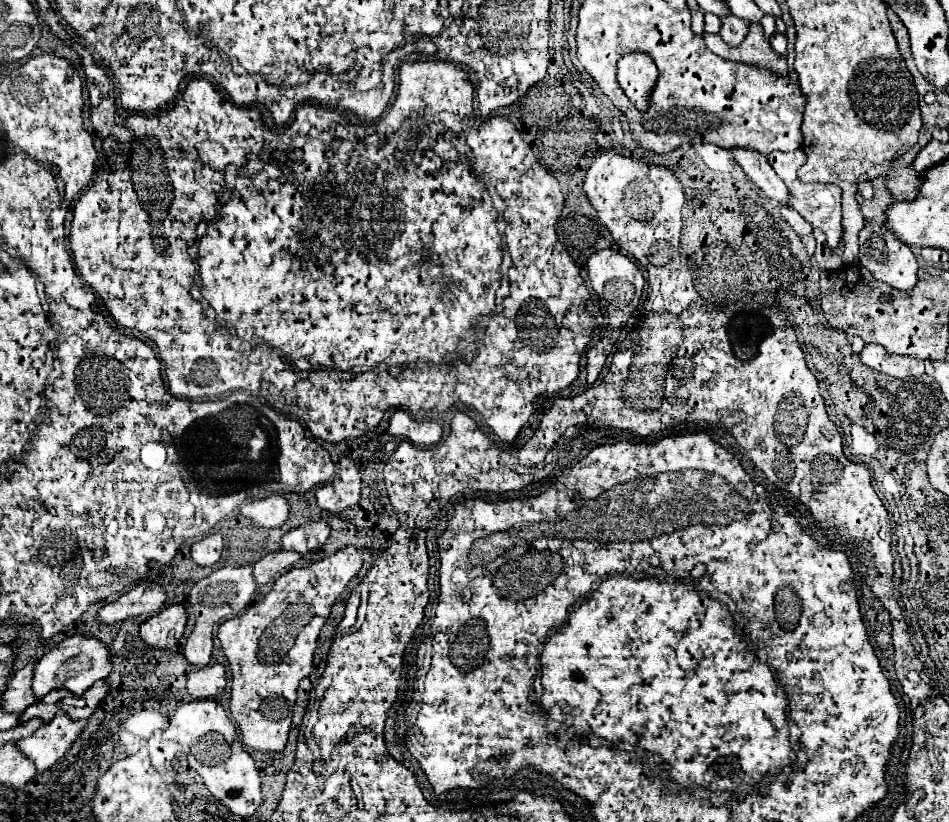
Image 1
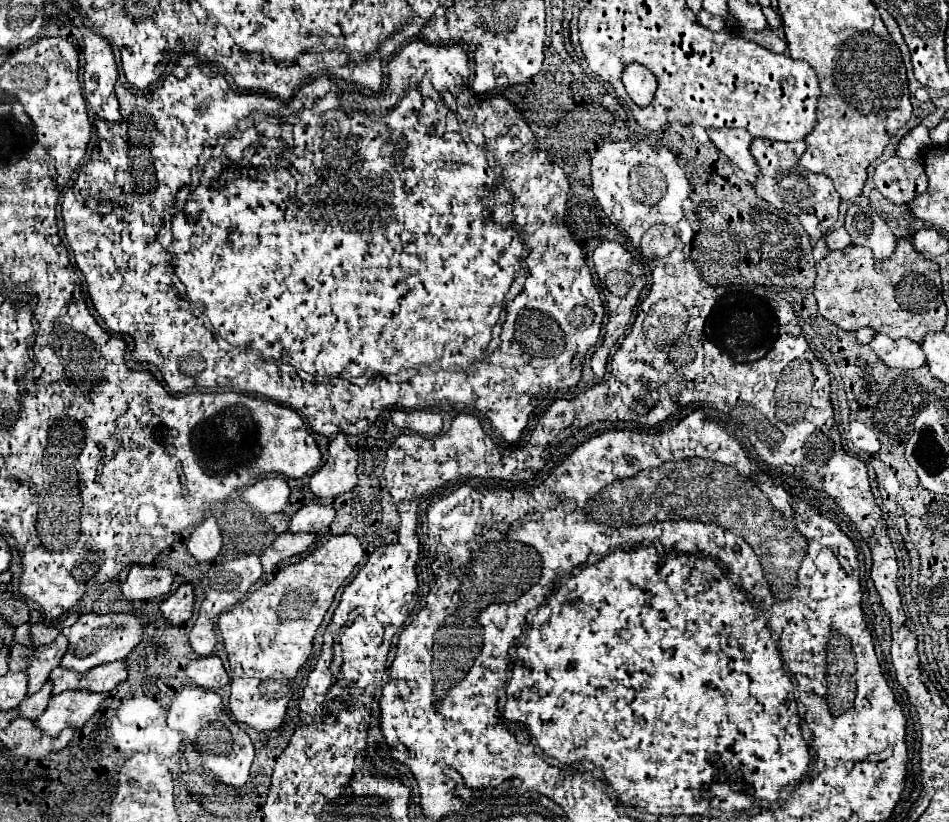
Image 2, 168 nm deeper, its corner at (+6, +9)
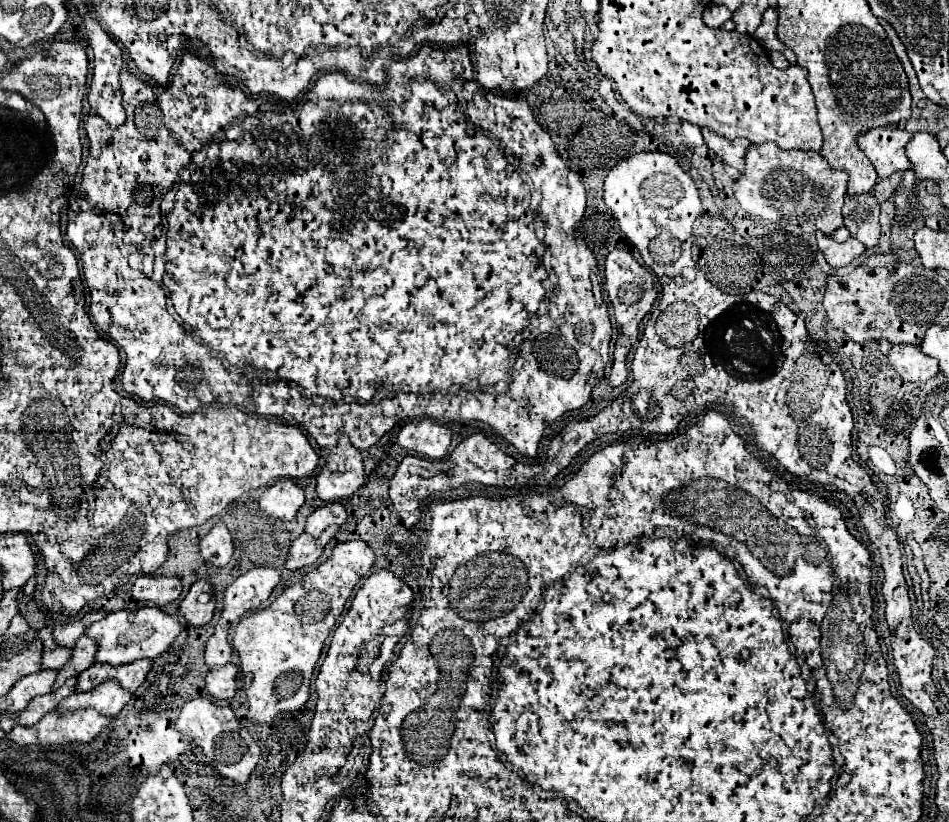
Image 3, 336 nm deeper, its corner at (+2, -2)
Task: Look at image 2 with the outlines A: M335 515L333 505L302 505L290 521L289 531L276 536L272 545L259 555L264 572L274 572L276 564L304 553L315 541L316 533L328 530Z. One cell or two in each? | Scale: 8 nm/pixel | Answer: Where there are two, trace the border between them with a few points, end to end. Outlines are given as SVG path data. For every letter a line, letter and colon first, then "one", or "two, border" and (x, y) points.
A: two, border (288, 531), (309, 531), (315, 534)

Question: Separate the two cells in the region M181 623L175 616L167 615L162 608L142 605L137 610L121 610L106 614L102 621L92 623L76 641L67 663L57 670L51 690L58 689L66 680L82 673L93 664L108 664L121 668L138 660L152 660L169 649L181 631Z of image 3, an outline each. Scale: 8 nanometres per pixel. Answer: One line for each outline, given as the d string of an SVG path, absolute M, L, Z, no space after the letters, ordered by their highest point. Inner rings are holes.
M142 605L137 610L121 610L106 614L102 621L92 623L83 635L95 642L94 664L113 665L121 668L138 660L152 660L169 649L181 631L175 616L167 615L162 608Z
M82 635L76 641L76 646L72 649L67 663L57 670L57 677L51 690L58 689L66 680L82 673L94 664L95 642L87 635Z

